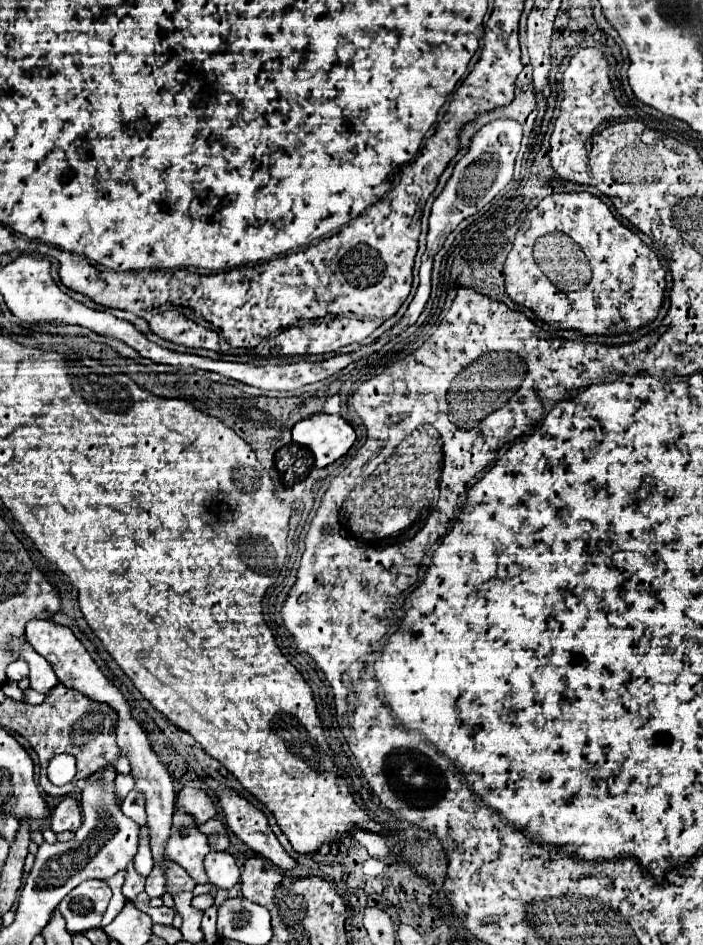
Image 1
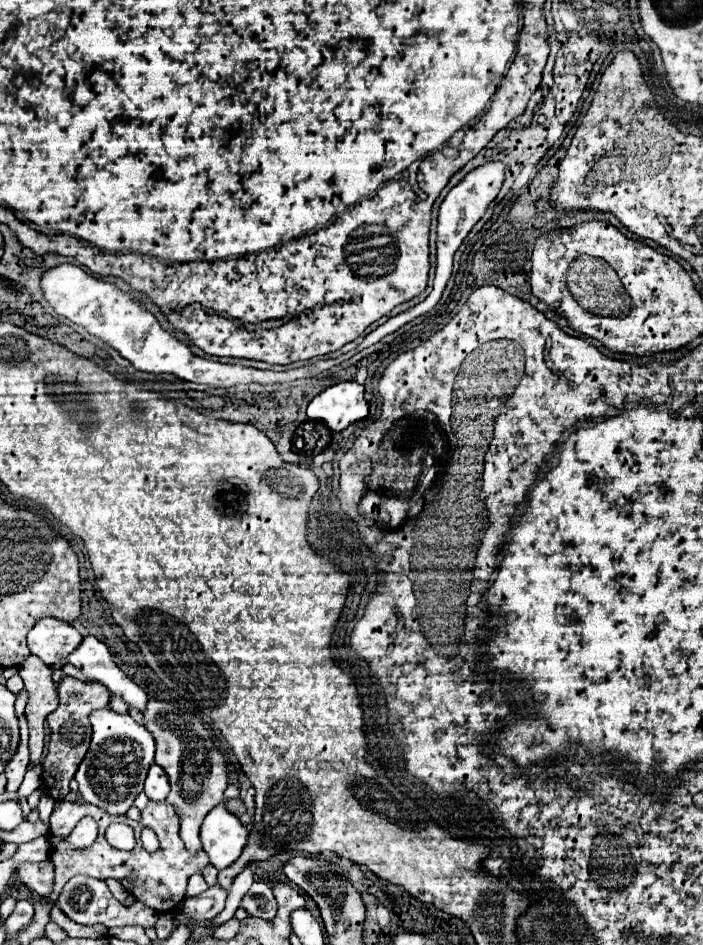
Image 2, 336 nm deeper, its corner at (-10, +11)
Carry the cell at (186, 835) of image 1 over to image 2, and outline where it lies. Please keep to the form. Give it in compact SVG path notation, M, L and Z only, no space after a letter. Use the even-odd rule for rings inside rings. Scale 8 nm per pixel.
M149 698L149 704L143 712L145 726L153 734L157 742L155 762L163 766L163 770L169 776L171 792L167 796L167 802L175 808L179 822L181 822L181 840L185 842L185 848L191 854L197 854L201 848L199 828L203 824L203 818L223 802L223 792L227 788L227 770L225 770L225 758L215 748L213 740L209 738L209 732L205 730L203 722L189 714L181 712L173 704Z

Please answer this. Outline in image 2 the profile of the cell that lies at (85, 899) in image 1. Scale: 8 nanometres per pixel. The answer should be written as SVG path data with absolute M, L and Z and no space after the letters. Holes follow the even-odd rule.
M73 876L63 886L63 892L59 896L57 906L77 924L103 924L107 928L111 928L111 926L143 926L143 928L149 928L149 926L155 926L159 916L161 916L157 912L151 912L151 908L147 908L145 904L139 904L139 902L135 902L131 908L119 904L103 880L89 878L89 876Z

